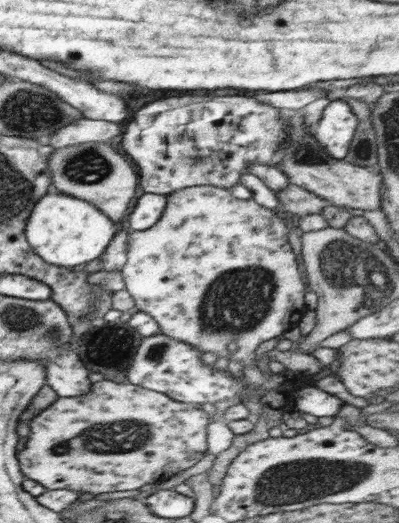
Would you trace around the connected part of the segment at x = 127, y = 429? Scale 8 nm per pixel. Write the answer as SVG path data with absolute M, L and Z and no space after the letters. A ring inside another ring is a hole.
M103 379L93 383L91 390L81 398L59 397L31 419L29 439L17 458L24 476L46 489L68 488L78 490L81 495L87 492L95 496L116 490L139 489L144 484L164 481L197 464L208 450L206 428L210 421L203 409L173 400L166 394L129 382Z

